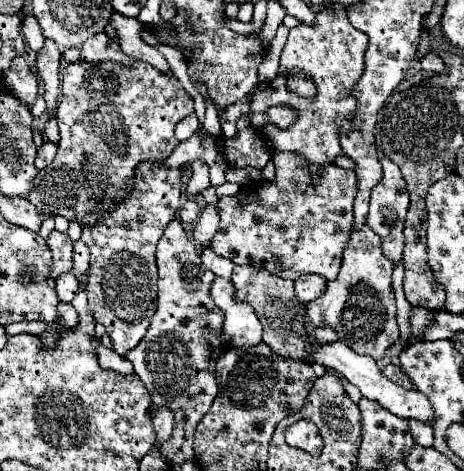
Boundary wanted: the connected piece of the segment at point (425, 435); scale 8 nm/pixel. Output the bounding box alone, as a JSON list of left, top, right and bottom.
[409,418,433,448]

